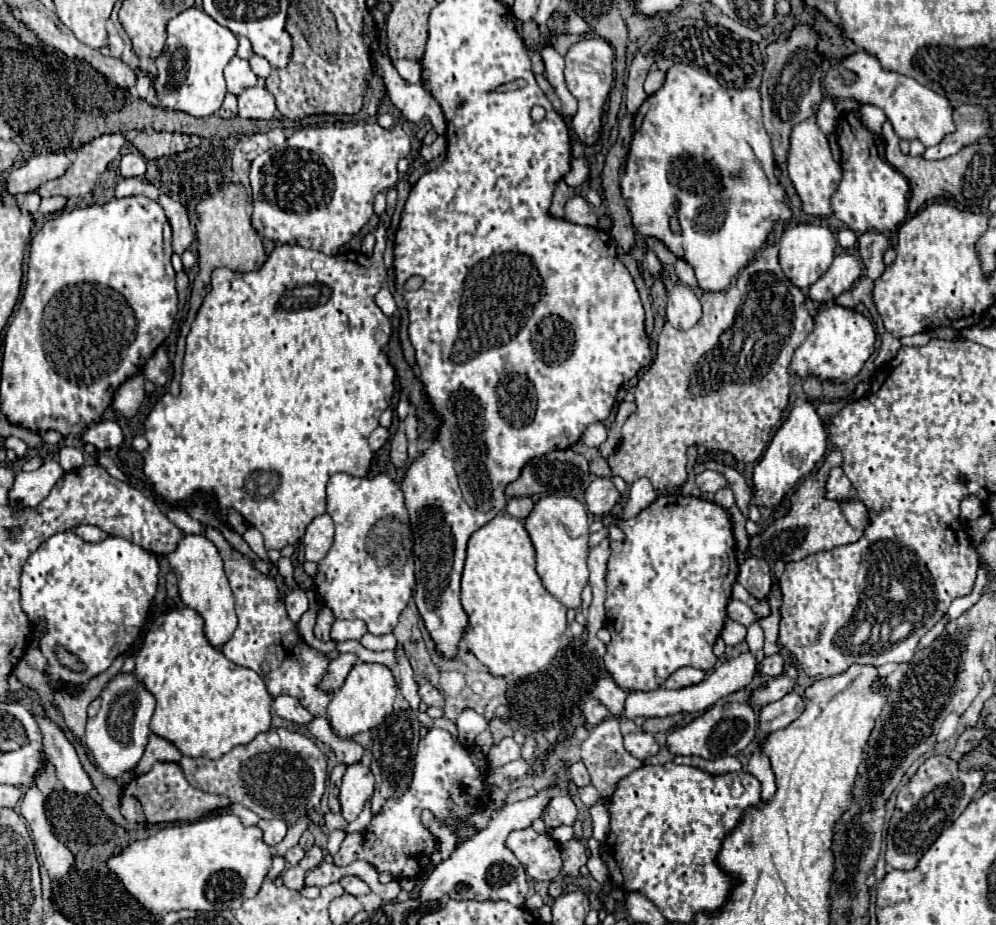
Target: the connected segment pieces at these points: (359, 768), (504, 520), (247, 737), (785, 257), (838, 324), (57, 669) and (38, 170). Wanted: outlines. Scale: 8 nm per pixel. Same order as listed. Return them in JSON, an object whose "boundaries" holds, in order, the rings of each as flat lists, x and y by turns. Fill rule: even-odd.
{"boundaries":[[[362,762,348,766,338,796,342,804,342,816,346,818,346,822,356,820,356,816,362,812,364,802,372,798,372,792,374,792,374,776,370,768]],[[498,514,496,518,492,518,486,526,482,526,480,530,476,530,470,540,468,540,468,556,466,556,466,566,464,566,464,574,462,574,462,608,464,612,468,614,468,626,466,626,466,632,464,632,464,642,468,646,468,650,488,668,488,672,492,676,526,676,526,674,532,674,532,672,538,672,540,668,548,666,550,660,556,656,556,652,560,650,560,638,564,636,564,630,566,630,566,608,556,600,552,598,544,586,540,584,540,578,534,570,534,546,530,542,530,536,524,528,524,524,518,520,518,518,512,518,508,514]],[[178,608,158,616,144,636,142,648,136,654,134,676,156,698,156,712,150,730,174,744,182,756,190,758,220,758,234,746,248,744,260,732,270,728,270,694,264,680,250,668,236,666,218,648,212,648,202,632,202,616,192,608]],[[798,224,798,226,786,228,780,242,778,242,780,266,782,266,784,274,786,274,786,278,790,278,790,282,794,282,794,286,798,286,800,290,806,292,830,268,836,246,838,246,836,238,824,226]],[[834,304,814,318,814,330,792,356,790,374,796,374,798,378,808,378,810,374,814,374,820,382,844,384,854,378,862,370,864,362,872,356,874,340,874,326,868,318,852,308]],[[72,530,58,532,50,536,24,564,22,576,20,576,20,604,24,614,32,624,38,624,40,620,46,626,44,636,40,638,40,652,48,660,46,676,48,684,54,690,70,690,70,694,78,694,78,686,90,682,90,678,96,678,106,670,118,654,124,654,140,636,148,608,152,604,152,598,156,594,158,586,158,562,156,556,148,550,142,550,140,546,134,546,126,538,120,536,108,536,104,542,86,542,78,538],[62,644,68,652,76,654,84,664,86,672,76,674,62,664,58,664,54,656,54,646]],[[40,154,30,158,22,168,14,170,6,180,6,190,10,194,26,194,40,184,54,180,66,172,70,160,64,154]]]}

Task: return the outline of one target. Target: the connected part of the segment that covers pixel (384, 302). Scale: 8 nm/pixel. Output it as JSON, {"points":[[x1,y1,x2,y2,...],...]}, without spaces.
{"points":[[384,284,382,290,376,294,376,304,380,306,380,310,382,310,386,316,392,316,392,312,396,310,396,302,394,302,390,290,386,288,386,284]]}

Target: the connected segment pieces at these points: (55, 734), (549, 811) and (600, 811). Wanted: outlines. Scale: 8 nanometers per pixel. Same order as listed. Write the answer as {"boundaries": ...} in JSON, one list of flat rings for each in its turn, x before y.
{"boundaries":[[[36,718,44,736,44,756,56,768,58,780,64,784,68,792,88,794,92,782,84,772,74,746,68,742,64,732,50,722,48,718]],[[564,794,564,796,554,796,548,802,548,806,542,814,542,820,546,822,546,826,558,828,562,824,574,824,576,814,578,814,578,810,576,810,572,798,568,794]],[[598,800,596,806,590,808,590,816,592,816,592,828,594,828,594,838,604,842,608,828,610,828,610,814,608,814,608,804,606,800]]]}

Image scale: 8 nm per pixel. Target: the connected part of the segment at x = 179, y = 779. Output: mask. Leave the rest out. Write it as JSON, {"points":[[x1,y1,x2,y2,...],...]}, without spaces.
{"points":[[158,762,148,774,132,780,122,792,122,814,128,822,146,822,146,824,178,822,178,820,194,822,210,814,212,810,226,806,230,806,230,800,226,796,216,796,192,788,184,778,182,768,174,762]]}

